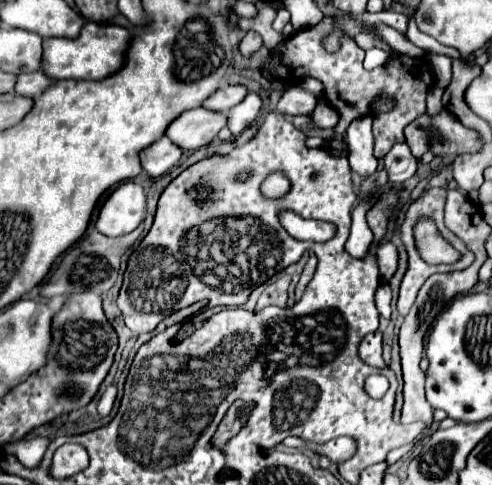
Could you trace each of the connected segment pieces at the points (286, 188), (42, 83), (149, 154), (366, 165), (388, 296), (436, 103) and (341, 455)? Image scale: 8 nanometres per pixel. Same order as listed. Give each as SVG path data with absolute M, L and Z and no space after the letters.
M272 172L262 182L260 192L264 194L264 198L278 200L278 198L284 198L290 192L290 188L292 188L292 184L290 184L290 180L288 180L288 176L284 172Z
M40 70L30 72L30 74L20 74L16 80L16 86L14 86L14 94L20 94L24 98L36 98L48 86L50 86L50 78Z
M162 136L160 140L156 140L154 144L150 144L140 152L142 170L150 178L158 178L166 174L172 166L176 166L180 158L182 158L182 150L176 144L172 144L166 136Z
M366 116L354 120L346 131L350 168L364 178L374 174L372 124L372 117Z
M382 282L376 288L376 308L378 308L380 316L386 318L386 320L390 320L390 300L392 300L392 292L390 292L388 284Z
M434 86L428 94L428 114L436 114L438 110L442 110L442 88Z
M340 436L340 438L334 438L326 444L320 444L318 454L326 456L334 464L340 464L344 460L350 460L356 454L356 442L348 436Z

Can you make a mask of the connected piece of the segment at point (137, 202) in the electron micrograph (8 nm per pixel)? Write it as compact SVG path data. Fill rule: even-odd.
M124 182L112 190L100 206L94 228L106 236L132 232L146 216L146 198L142 186Z

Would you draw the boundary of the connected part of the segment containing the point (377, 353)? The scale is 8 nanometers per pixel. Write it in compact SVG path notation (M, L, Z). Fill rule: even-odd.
M372 332L366 334L358 346L358 354L362 358L362 362L370 364L370 366L384 366L382 362L382 334Z

